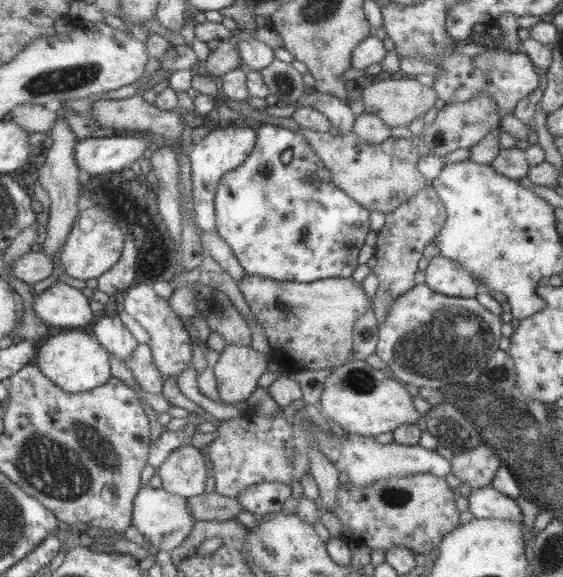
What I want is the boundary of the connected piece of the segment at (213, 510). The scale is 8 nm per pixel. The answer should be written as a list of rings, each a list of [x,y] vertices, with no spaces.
[[[203,491],[194,497],[184,500],[190,517],[195,521],[200,520],[216,520],[222,521],[231,519],[242,510],[241,505],[236,498],[223,496],[218,492]]]

